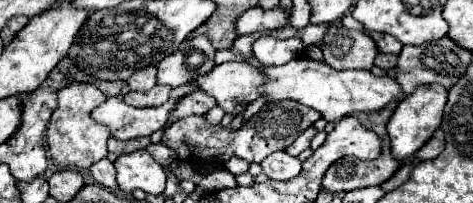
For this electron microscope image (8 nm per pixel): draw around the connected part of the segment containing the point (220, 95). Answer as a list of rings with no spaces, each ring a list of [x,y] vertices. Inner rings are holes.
[[[295,58],[283,66],[271,66],[265,72],[249,64],[223,62],[211,72],[193,78],[189,84],[213,96],[225,112],[239,112],[259,94],[267,94],[269,100],[291,98],[311,106],[319,110],[327,122],[339,122],[341,118],[355,112],[379,112],[391,102],[405,100],[405,92],[391,76],[375,76],[369,70],[333,70],[329,64],[309,58]]]

